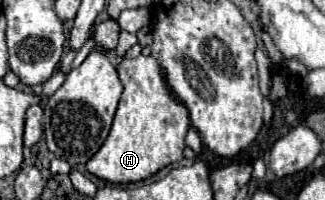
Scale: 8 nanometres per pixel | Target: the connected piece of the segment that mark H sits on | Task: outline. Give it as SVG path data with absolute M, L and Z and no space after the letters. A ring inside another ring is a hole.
M142 54L132 60L124 58L122 64L118 64L118 74L124 84L124 92L120 96L110 134L100 150L86 162L86 170L114 184L130 184L146 180L164 166L184 158L184 138L190 128L190 118L188 110L170 96L156 58Z

